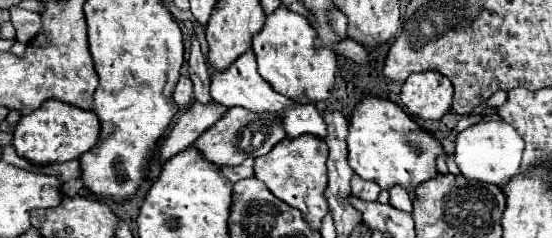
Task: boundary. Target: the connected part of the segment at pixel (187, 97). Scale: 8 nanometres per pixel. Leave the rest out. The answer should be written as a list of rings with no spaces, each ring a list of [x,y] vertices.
[[[182,76],[174,88],[174,100],[178,106],[186,106],[192,100],[192,80],[188,76]]]

